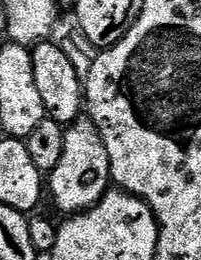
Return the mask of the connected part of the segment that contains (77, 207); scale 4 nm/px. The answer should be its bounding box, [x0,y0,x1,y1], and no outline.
[48,116,111,216]

